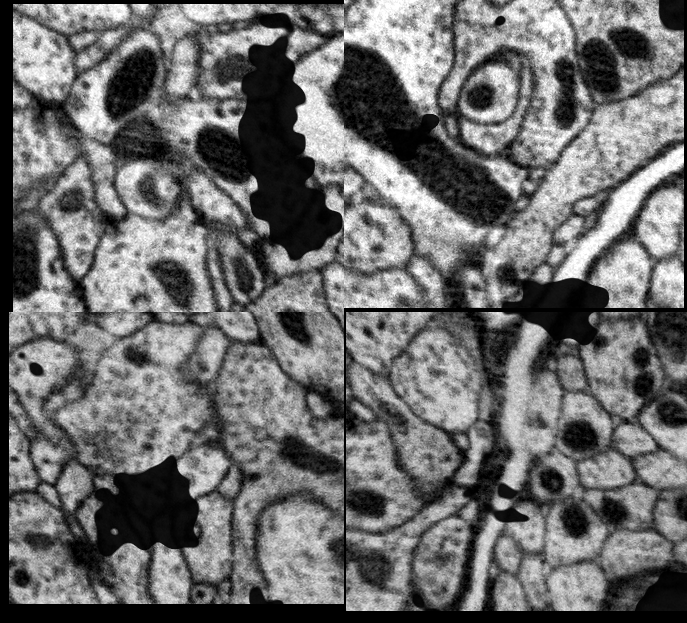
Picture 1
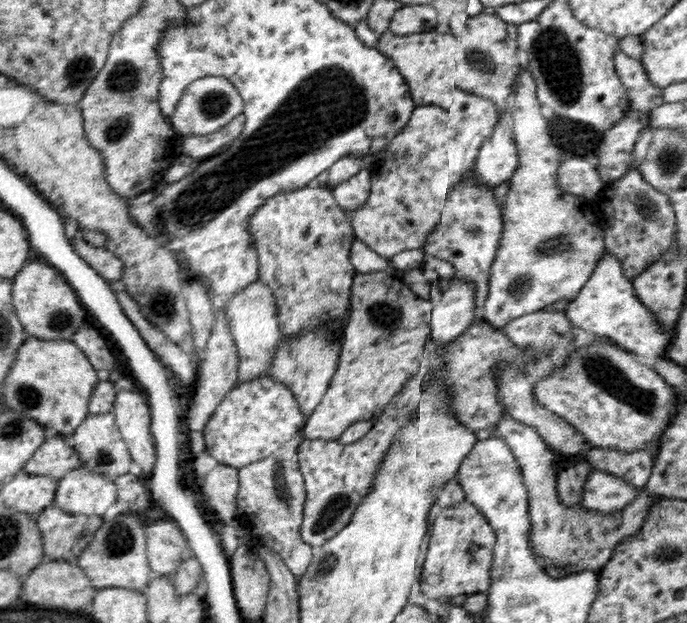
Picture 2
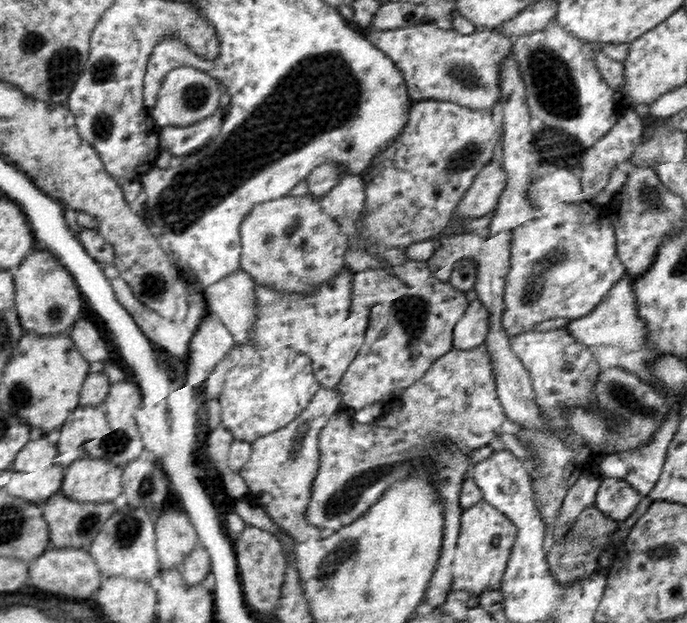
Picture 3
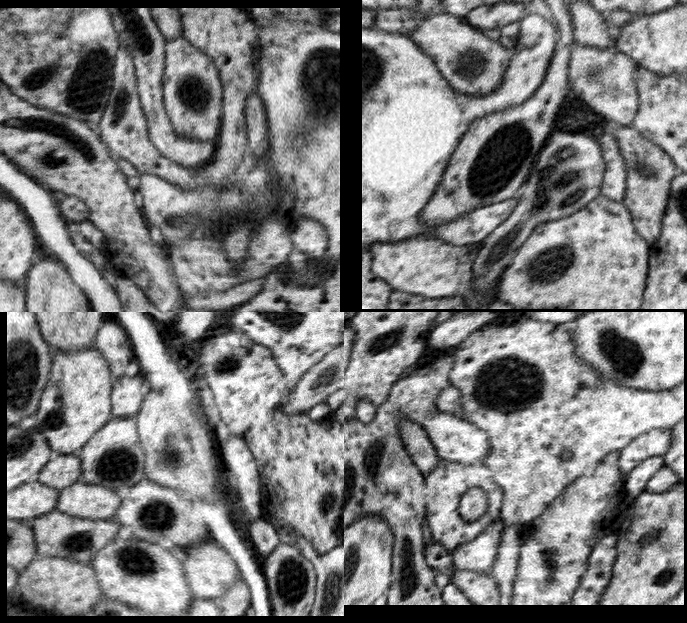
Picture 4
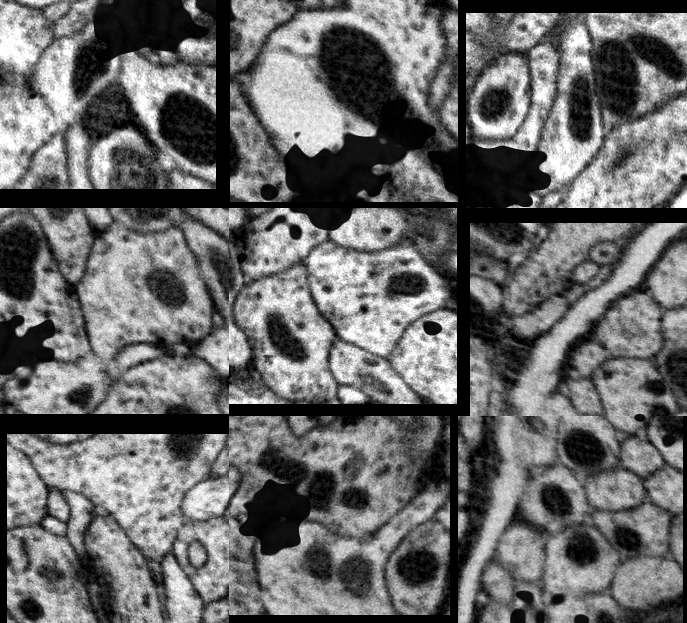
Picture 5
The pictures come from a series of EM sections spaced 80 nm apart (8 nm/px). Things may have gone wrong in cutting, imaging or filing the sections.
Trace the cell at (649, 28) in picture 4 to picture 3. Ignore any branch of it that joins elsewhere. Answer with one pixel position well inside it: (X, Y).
(656, 64)

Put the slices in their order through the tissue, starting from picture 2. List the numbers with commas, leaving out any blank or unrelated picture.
2, 3, 1, 5, 4

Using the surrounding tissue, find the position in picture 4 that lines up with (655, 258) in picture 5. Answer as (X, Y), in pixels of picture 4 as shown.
(28, 209)

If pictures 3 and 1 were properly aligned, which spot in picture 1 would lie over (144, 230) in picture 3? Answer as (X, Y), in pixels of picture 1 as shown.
(517, 221)

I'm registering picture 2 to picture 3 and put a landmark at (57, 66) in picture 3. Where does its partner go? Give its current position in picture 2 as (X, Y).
(74, 72)

